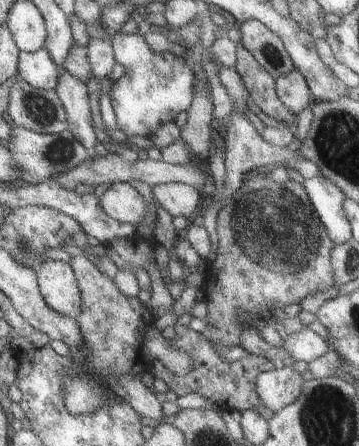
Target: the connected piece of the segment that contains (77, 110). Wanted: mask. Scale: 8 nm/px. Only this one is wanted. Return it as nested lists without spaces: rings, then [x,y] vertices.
[[[64,71],[57,76],[53,90],[63,107],[67,131],[84,146],[88,158],[96,158],[94,147],[97,140],[93,134],[86,89],[82,80],[70,78]]]

